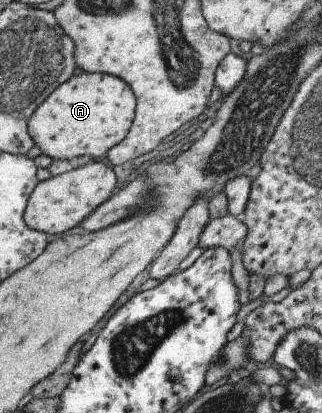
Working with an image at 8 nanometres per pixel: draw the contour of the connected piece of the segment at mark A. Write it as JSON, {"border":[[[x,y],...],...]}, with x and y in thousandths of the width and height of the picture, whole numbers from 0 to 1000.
{"border":[[[245,172],[109,271],[93,324],[130,370],[171,385],[307,383],[394,337],[413,308],[429,237],[376,186]]]}

